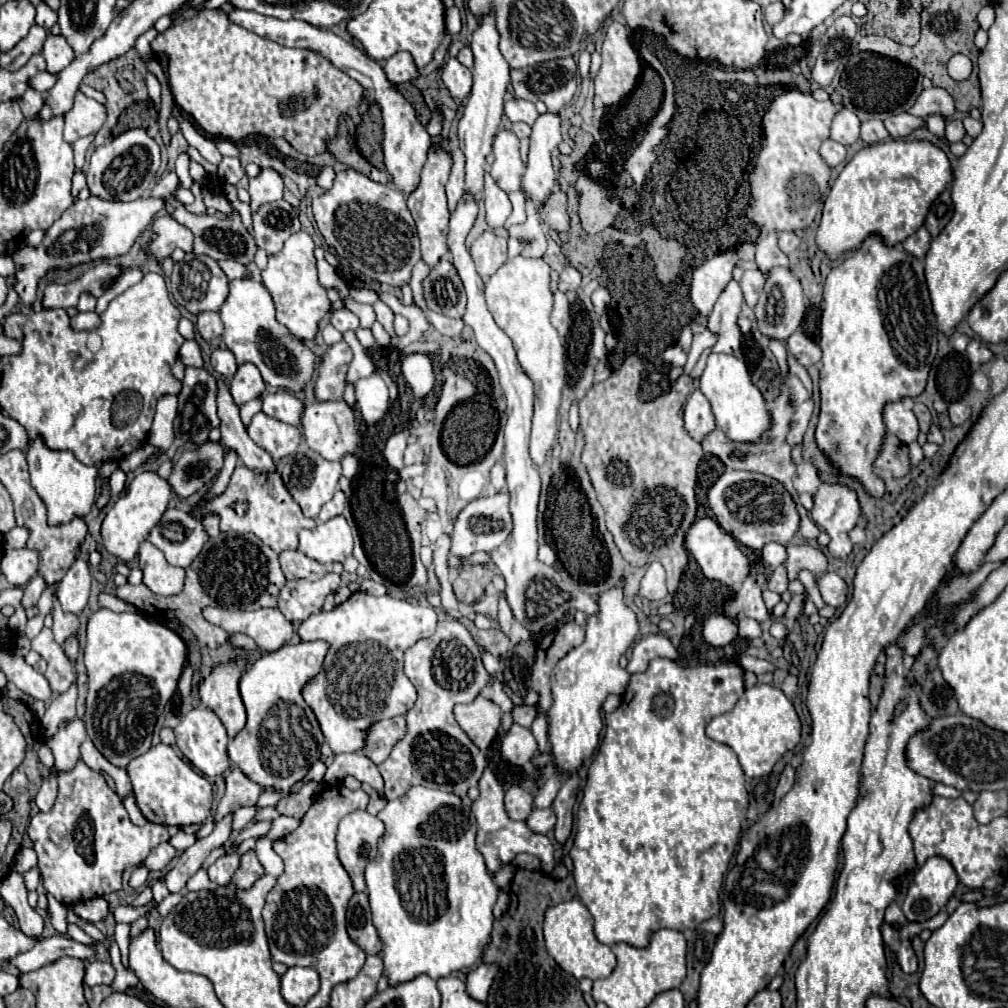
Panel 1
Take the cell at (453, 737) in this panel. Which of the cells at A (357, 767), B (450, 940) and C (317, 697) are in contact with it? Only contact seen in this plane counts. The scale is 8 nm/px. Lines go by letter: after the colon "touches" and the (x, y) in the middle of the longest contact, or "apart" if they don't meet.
A: touches (382, 777)
B: touches (426, 786)
C: touches (403, 665)

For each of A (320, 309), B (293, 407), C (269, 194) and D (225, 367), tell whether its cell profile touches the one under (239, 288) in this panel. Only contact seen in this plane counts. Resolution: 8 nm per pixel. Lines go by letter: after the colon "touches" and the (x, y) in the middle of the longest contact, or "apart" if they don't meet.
A: touches (278, 320)
B: touches (288, 391)
C: apart
D: touches (232, 353)

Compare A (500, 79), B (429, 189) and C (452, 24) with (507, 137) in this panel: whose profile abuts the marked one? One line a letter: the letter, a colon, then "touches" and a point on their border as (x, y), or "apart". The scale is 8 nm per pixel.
A: touches (493, 140)
B: apart
C: apart

